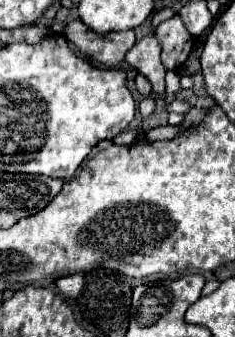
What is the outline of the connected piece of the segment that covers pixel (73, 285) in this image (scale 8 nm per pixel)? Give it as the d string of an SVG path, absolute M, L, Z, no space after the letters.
M73 273L73 275L67 275L67 277L59 277L55 281L55 287L67 297L77 297L83 289L83 283L85 283L83 273Z

